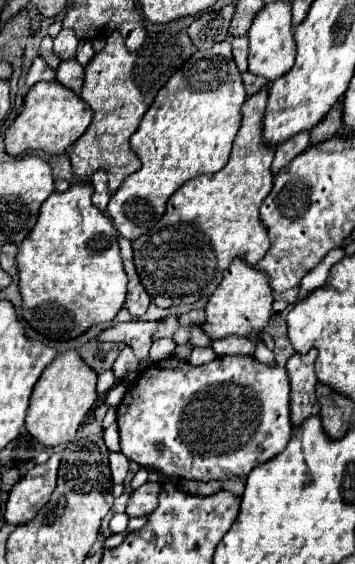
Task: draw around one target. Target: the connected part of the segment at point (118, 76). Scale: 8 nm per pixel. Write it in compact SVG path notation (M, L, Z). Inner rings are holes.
M183 17L167 25L159 25L159 29L149 33L143 47L135 53L129 53L121 33L113 31L107 37L105 47L93 55L85 67L85 85L81 91L81 99L93 109L93 121L69 149L69 159L75 175L89 177L97 169L103 169L111 175L111 193L115 193L123 179L141 167L141 161L129 149L129 139L137 131L157 91L193 55L195 47L187 35L191 21L191 17Z

